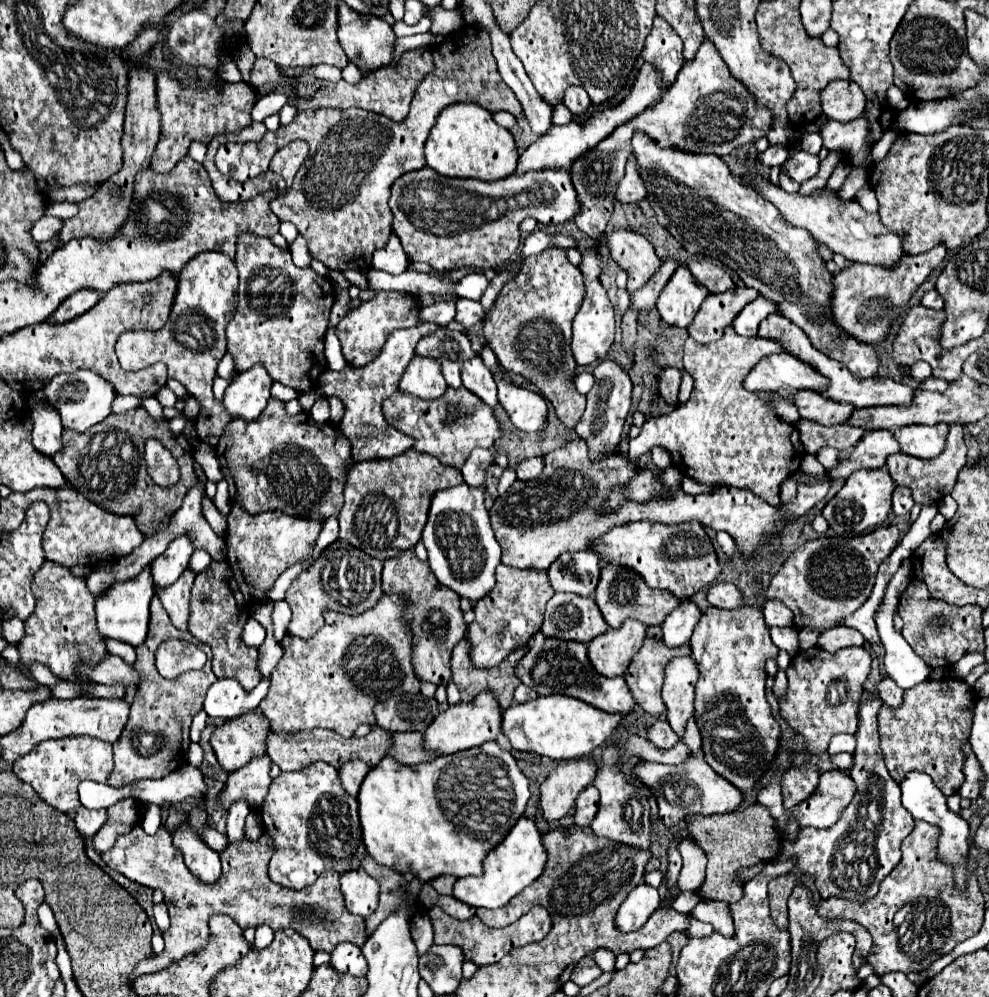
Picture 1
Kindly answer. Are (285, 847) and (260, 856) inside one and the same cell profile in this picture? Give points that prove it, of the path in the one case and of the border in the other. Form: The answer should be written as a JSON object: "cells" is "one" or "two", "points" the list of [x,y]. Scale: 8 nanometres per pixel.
{"cells":"two","points":[[264,830],[275,840],[275,852],[271,857],[268,868],[268,876],[272,882],[298,891],[313,884],[322,875],[322,872],[335,871]]}

